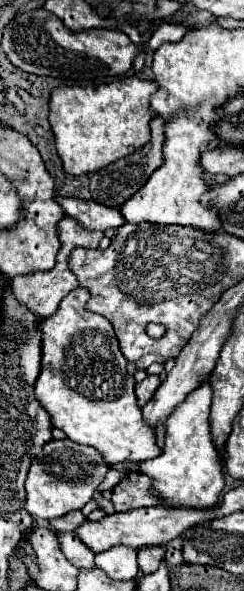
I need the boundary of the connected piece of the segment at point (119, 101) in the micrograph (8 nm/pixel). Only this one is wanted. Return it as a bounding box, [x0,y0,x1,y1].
[48,78,156,176]

